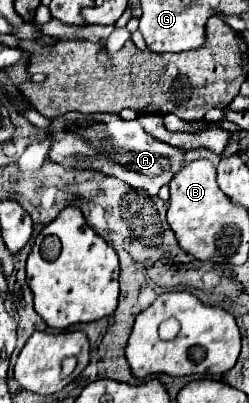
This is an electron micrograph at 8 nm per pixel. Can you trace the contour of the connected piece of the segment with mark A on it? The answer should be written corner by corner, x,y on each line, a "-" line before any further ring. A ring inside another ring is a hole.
65,113
63,117
57,117
57,127
51,129
49,139
51,161
63,167
93,167
105,175
125,181
133,189
143,189
149,195
157,195
157,191
187,165
185,149
163,143
143,131
137,121
123,121
119,115
111,113

